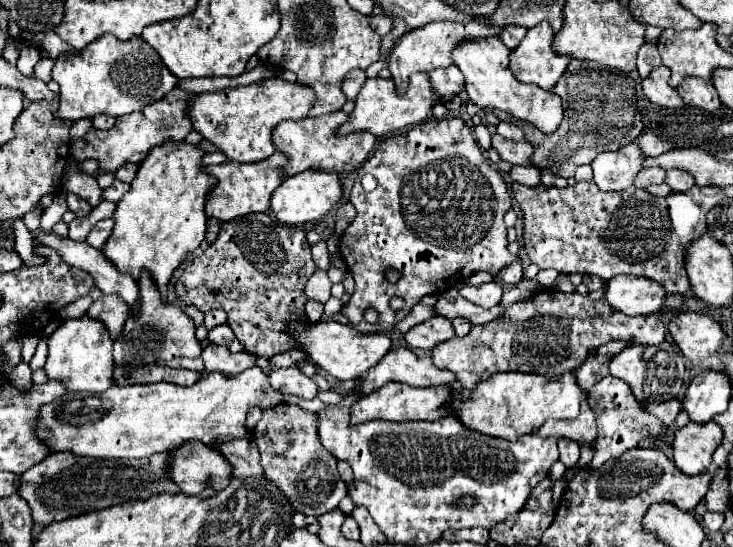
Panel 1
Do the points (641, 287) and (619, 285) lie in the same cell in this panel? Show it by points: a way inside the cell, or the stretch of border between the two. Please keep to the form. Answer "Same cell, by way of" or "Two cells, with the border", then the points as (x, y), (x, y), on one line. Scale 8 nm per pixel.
Same cell, by way of (630, 286)

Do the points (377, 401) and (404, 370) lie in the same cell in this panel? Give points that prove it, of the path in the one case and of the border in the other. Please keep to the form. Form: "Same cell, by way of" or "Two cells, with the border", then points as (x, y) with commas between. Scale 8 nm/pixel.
Two cells, with the border (362, 396), (371, 394), (389, 383), (404, 383), (409, 385), (409, 387), (418, 388), (448, 387), (449, 391), (452, 391), (453, 396)

